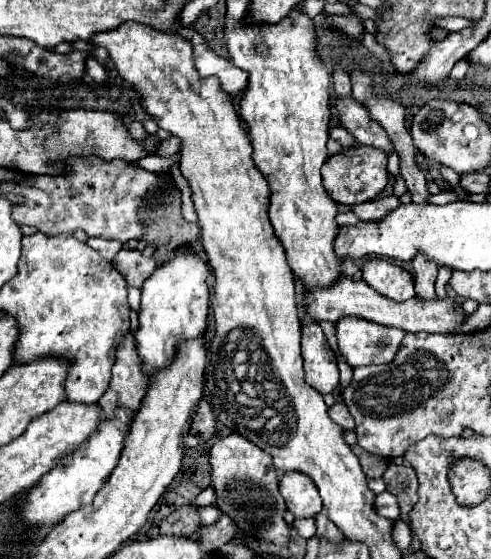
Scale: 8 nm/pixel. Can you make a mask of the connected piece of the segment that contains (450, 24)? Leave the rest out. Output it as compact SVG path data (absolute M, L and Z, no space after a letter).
M446 17L444 19L439 19L438 28L445 29L449 32L457 32L464 28L470 27L473 21L462 18L462 17Z

